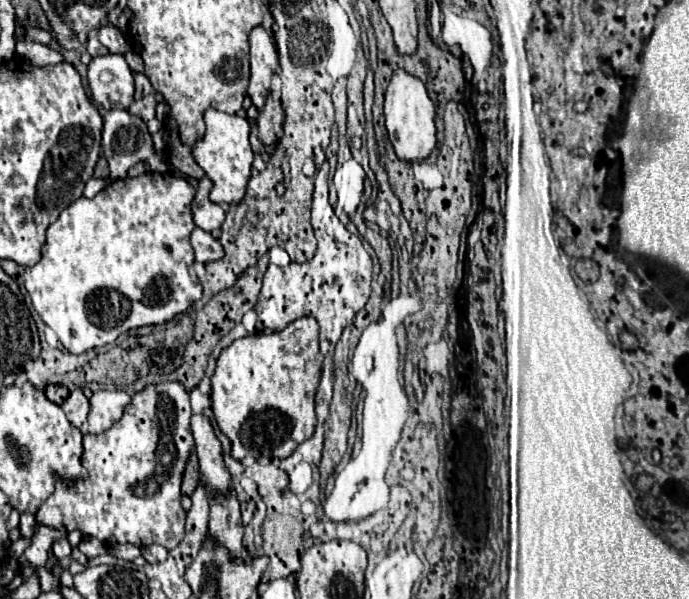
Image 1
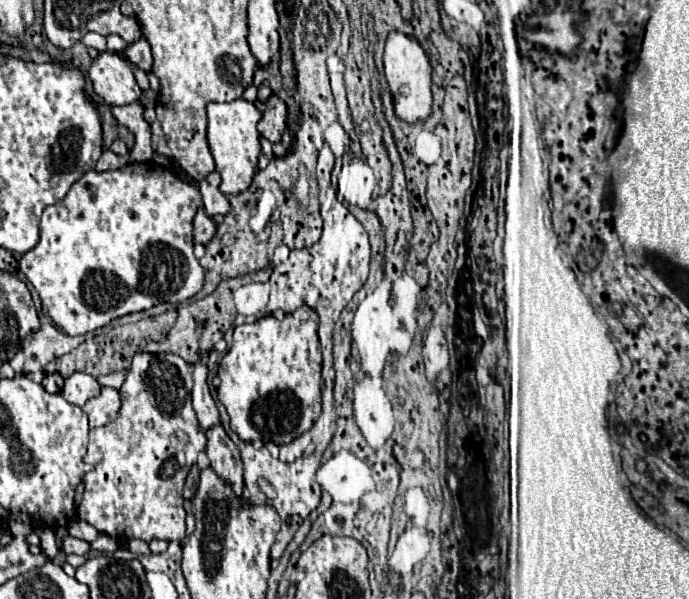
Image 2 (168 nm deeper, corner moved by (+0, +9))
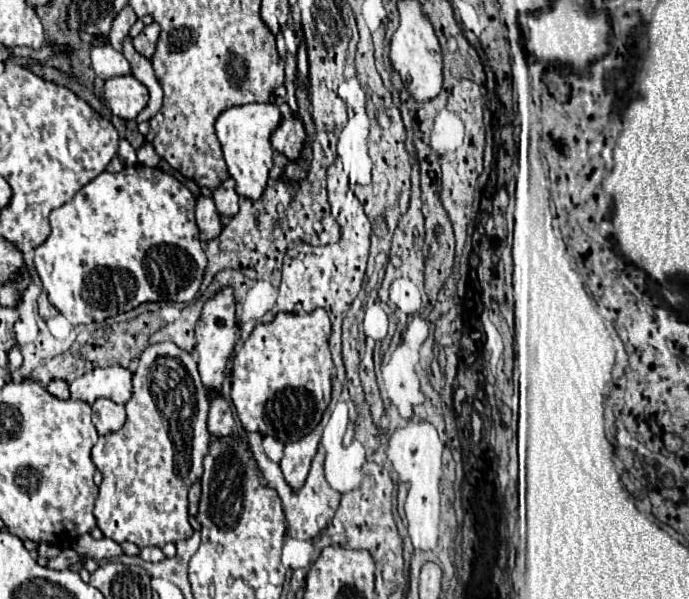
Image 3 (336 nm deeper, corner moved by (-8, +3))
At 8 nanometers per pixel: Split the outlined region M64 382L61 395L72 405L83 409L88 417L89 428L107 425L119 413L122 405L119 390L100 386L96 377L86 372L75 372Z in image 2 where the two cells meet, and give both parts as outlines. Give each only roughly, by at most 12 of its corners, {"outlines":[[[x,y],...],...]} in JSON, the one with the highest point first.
{"outlines":[[[86,372],[65,378],[61,391],[72,405],[83,408],[100,395],[101,386]],[[101,386],[83,412],[89,428],[115,419],[122,405],[119,390]]]}

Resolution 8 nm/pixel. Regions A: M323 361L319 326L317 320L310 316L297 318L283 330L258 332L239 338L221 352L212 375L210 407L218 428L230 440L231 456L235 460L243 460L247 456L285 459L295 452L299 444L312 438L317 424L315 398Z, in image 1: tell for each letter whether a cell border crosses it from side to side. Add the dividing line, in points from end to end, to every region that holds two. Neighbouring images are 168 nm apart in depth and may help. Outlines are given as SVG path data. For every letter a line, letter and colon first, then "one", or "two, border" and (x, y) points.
A: one

